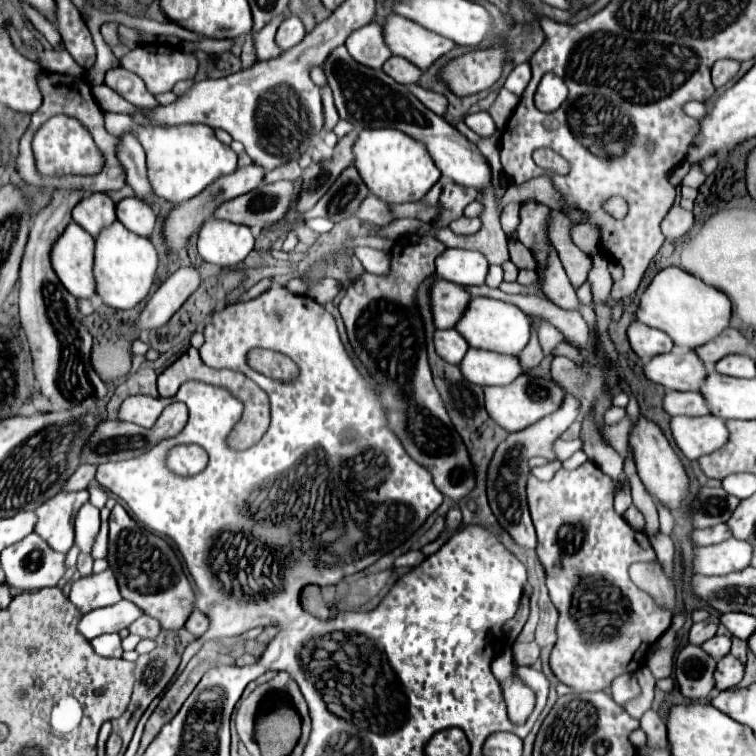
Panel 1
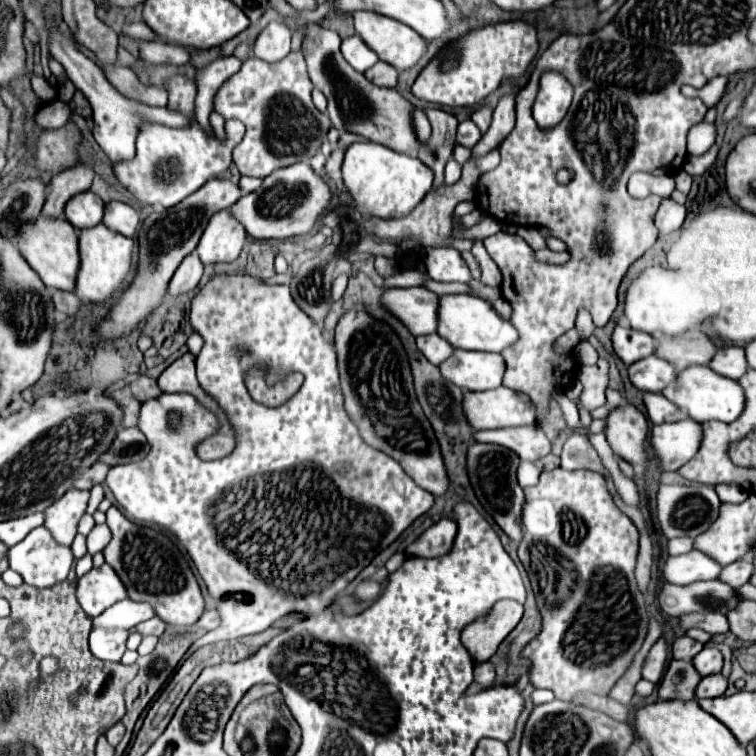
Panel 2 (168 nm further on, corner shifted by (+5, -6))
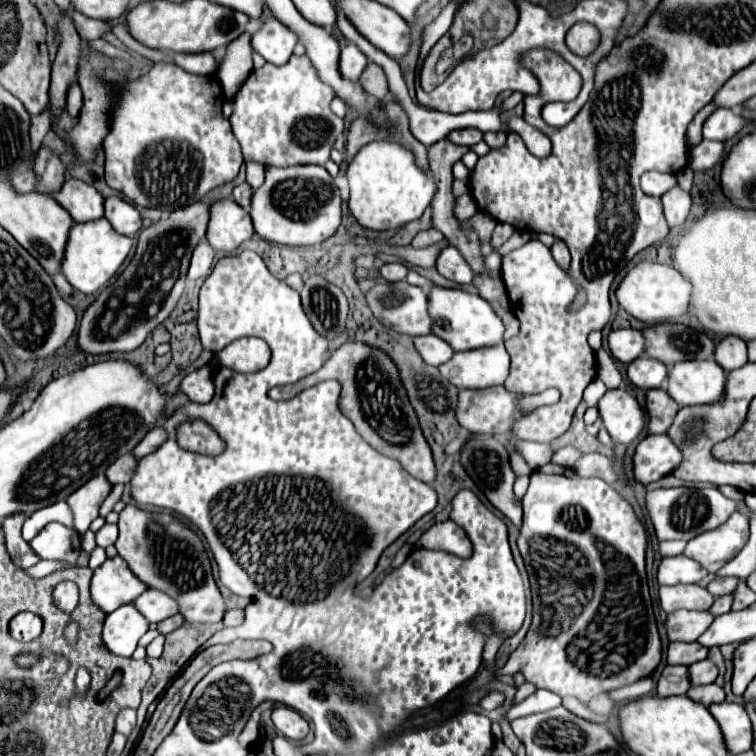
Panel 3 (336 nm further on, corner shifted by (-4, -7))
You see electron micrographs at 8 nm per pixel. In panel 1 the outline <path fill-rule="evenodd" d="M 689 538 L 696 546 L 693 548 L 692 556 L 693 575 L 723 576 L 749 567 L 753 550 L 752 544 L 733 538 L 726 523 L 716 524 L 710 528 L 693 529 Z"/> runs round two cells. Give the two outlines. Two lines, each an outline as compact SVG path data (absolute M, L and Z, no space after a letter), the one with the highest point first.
M722 523L710 528L693 529L691 534L689 534L689 538L695 546L708 546L724 542L732 538L732 534L729 531L729 527L726 526L726 523Z
M729 538L719 544L693 548L693 575L723 576L749 567L752 544Z

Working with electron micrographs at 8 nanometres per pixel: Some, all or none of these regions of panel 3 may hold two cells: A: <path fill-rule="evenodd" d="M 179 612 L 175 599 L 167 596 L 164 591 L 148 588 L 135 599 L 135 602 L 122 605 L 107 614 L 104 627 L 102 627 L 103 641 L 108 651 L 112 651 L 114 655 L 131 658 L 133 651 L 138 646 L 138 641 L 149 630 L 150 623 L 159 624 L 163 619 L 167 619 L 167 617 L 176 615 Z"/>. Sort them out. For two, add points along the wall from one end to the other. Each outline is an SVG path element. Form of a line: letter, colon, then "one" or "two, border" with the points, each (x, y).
A: two, border (134, 602), (133, 604), (136, 608), (150, 622)

